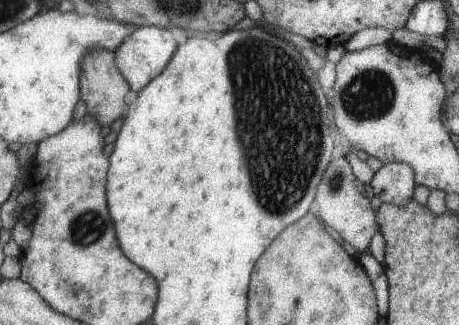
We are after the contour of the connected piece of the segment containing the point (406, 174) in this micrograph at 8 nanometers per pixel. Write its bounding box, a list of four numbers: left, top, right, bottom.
[370,161,417,205]

